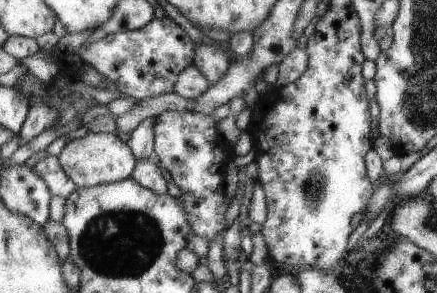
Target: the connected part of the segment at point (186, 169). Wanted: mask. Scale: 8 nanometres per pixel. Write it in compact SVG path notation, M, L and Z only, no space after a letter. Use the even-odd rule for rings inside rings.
M165 111L156 124L156 160L168 170L171 180L182 192L179 200L190 215L194 234L205 237L208 243L217 236L224 236L227 226L227 210L231 206L233 193L226 186L227 164L230 150L223 148L219 140L217 121L213 115L195 111Z

